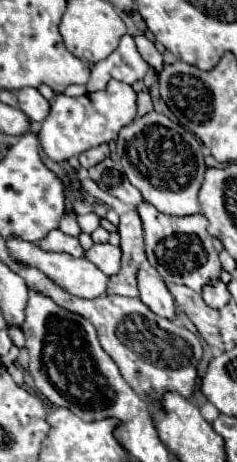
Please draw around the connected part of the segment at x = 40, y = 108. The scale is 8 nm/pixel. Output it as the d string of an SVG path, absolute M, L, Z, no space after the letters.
M23 88L17 92L19 96L19 108L31 118L31 120L45 120L49 114L49 102L39 94L37 88Z

